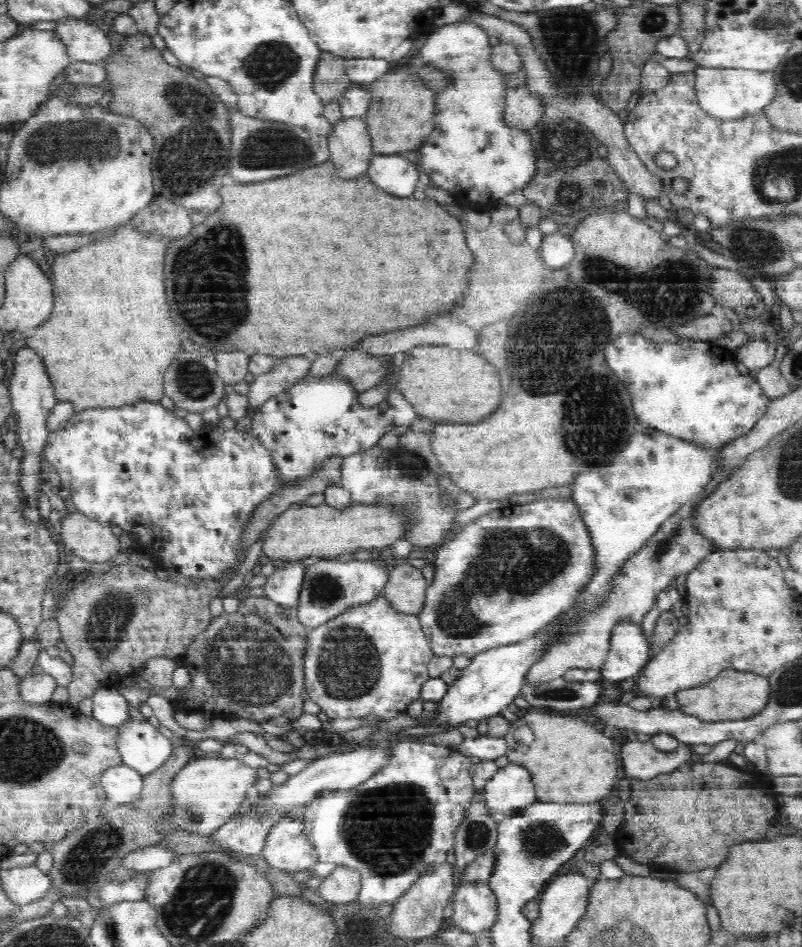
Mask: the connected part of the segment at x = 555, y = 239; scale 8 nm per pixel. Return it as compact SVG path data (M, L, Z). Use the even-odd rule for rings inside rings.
M558 232L543 235L540 253L548 272L566 267L575 255L573 240Z

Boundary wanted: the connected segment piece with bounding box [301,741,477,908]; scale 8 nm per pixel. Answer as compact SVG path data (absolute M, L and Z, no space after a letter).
M413 741L396 743L387 761L366 782L356 784L354 788L321 793L304 807L301 820L308 840L316 849L318 861L357 870L361 876L361 889L356 901L365 908L394 903L426 873L430 864L439 866L451 858L455 832L464 823L477 793L473 785L476 767L469 756L445 745Z

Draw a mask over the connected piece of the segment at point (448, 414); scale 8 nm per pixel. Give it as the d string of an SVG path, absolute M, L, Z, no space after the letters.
M418 345L406 352L397 377L397 388L418 415L434 422L478 422L500 404L500 378L480 354L454 350L448 345Z

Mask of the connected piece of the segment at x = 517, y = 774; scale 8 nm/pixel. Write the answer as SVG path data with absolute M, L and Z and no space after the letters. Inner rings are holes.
M512 763L499 768L488 780L484 796L490 815L497 822L519 814L537 801L535 786L528 769Z

